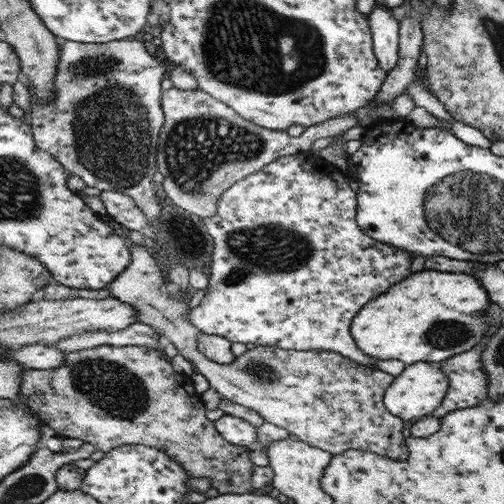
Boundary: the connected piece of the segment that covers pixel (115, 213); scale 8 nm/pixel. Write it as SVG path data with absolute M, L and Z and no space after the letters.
M104 190L99 197L108 212L108 218L116 221L122 227L139 233L148 225L146 215L138 208L131 196L114 190Z

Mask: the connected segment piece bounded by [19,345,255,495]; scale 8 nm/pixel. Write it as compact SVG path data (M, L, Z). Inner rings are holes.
M110 346L75 350L66 353L66 364L50 370L26 369L21 374L19 394L39 413L43 424L66 438L79 438L108 452L122 445L139 444L156 447L176 459L192 477L209 478L220 495L252 493L254 463L245 446L229 443L216 430L215 422L206 418L206 410L194 392L192 378L176 374L168 358L158 349L146 346Z

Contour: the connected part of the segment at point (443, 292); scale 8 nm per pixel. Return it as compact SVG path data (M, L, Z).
M427 266L421 271L417 271L416 273L412 272L412 274L406 277L403 281L391 286L386 293L381 294L379 297L372 298L371 301L368 302L367 305L364 305L363 308L360 309L360 312L355 316L351 324L350 333L354 336L359 349L374 360L400 360L406 365L412 365L418 362L430 362L438 365L441 362L448 361L448 359L455 357L457 354L474 349L480 341L484 340L484 336L489 330L489 320L484 316L484 310L490 303L490 295L483 287L483 283L481 283L474 275L469 275L467 273L442 272Z

